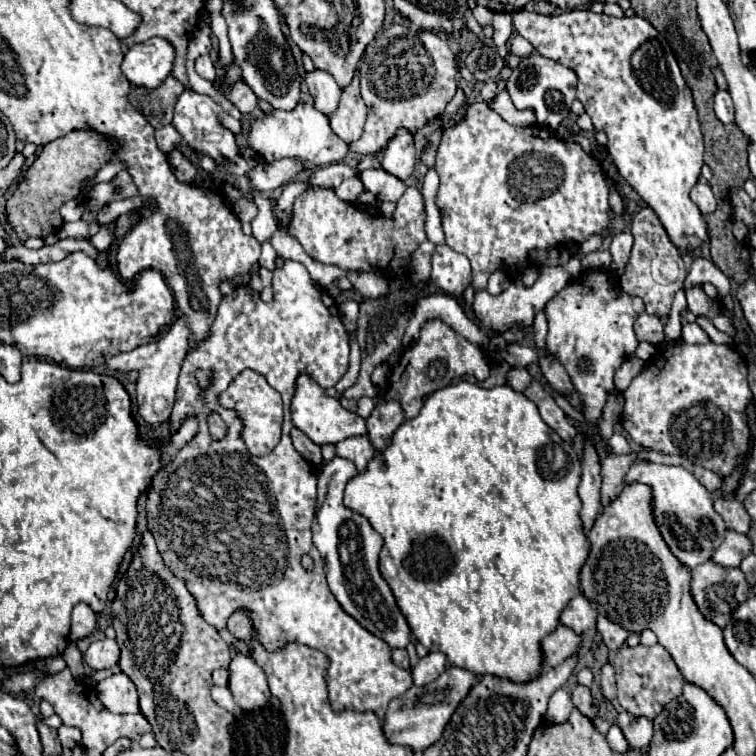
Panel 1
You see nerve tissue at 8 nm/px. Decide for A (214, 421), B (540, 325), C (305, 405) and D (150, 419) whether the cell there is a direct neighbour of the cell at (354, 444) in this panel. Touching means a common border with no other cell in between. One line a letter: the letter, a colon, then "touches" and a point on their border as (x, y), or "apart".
A: apart
B: apart
C: touches (351, 435)
D: apart

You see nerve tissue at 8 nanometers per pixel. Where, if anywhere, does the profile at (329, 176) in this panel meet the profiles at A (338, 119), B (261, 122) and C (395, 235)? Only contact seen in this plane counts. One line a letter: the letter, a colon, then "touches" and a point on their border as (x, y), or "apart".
A: apart
B: touches (326, 165)
C: touches (322, 187)

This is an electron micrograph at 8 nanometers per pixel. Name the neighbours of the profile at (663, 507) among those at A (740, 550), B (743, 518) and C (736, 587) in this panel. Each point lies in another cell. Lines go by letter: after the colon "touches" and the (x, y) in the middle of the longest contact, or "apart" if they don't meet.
A: touches (719, 545)
B: touches (719, 513)
C: touches (700, 563)

